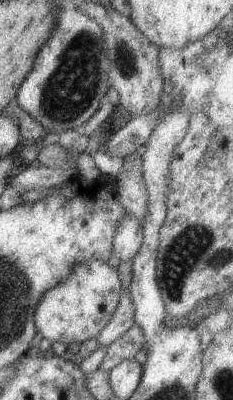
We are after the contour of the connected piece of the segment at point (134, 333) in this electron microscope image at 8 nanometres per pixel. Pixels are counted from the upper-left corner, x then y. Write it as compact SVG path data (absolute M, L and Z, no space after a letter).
M133 323L121 336L118 336L111 344L108 344L106 354L102 358L98 368L109 372L121 361L133 359L135 353L141 350L144 336L137 323Z

